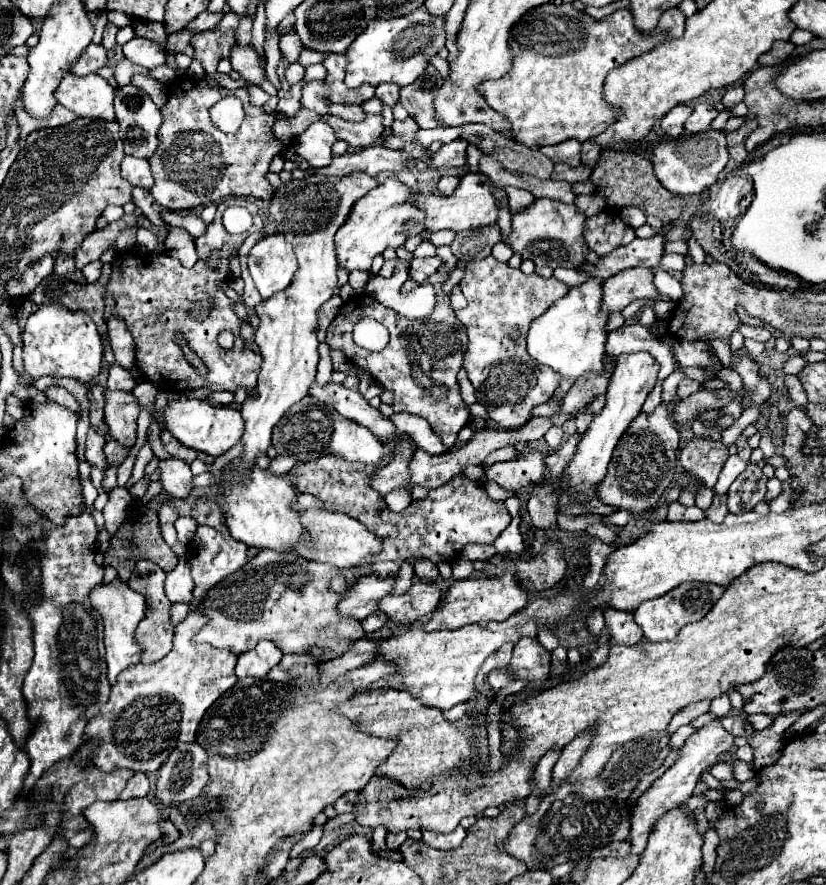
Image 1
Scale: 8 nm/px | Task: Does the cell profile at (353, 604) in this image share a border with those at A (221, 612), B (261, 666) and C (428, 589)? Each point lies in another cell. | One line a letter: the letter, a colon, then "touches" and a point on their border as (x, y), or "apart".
A: touches (342, 600)
B: apart
C: touches (380, 599)

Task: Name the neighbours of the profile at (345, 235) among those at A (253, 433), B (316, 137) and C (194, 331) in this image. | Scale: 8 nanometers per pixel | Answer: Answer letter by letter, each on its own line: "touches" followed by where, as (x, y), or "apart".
A: touches (345, 222)
B: apart
C: apart

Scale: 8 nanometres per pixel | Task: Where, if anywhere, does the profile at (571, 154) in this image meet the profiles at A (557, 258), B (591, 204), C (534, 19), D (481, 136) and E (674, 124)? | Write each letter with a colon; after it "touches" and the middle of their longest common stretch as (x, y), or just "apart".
A: apart
B: apart
C: touches (562, 141)
D: touches (546, 156)
E: apart

